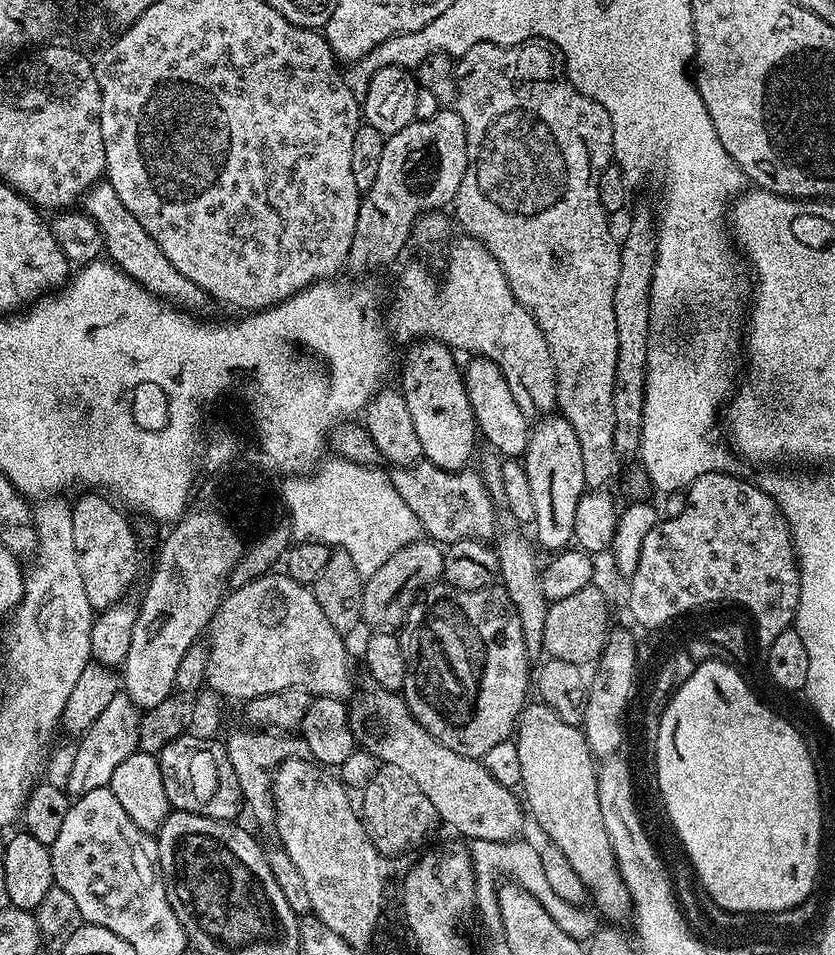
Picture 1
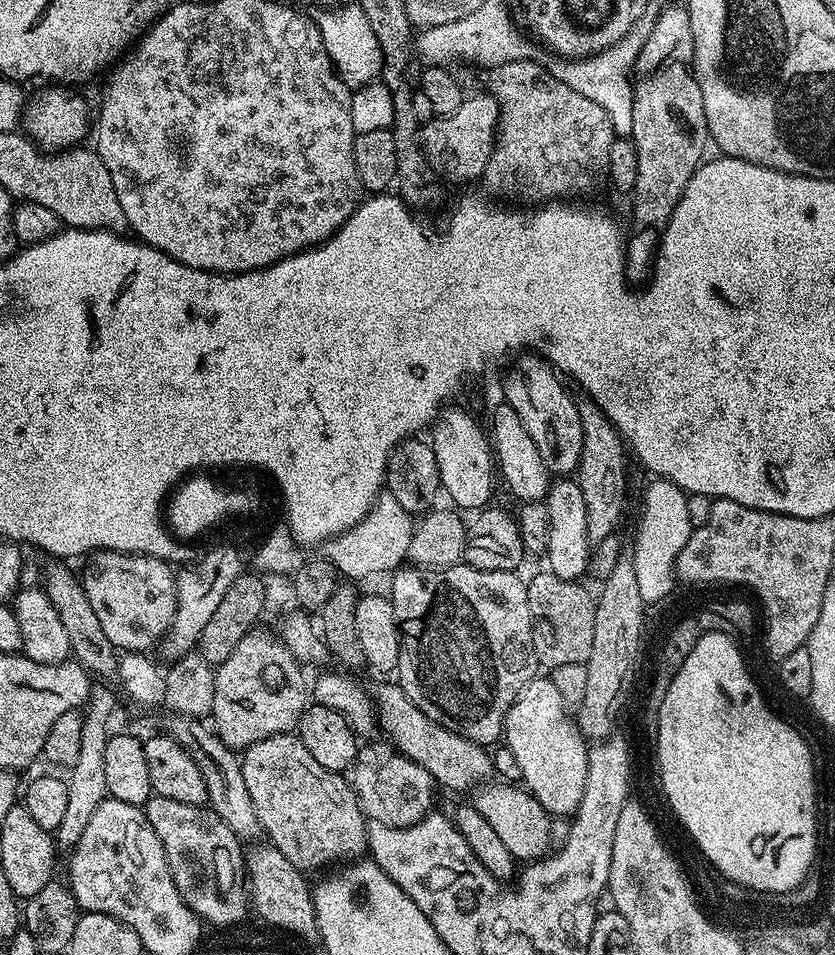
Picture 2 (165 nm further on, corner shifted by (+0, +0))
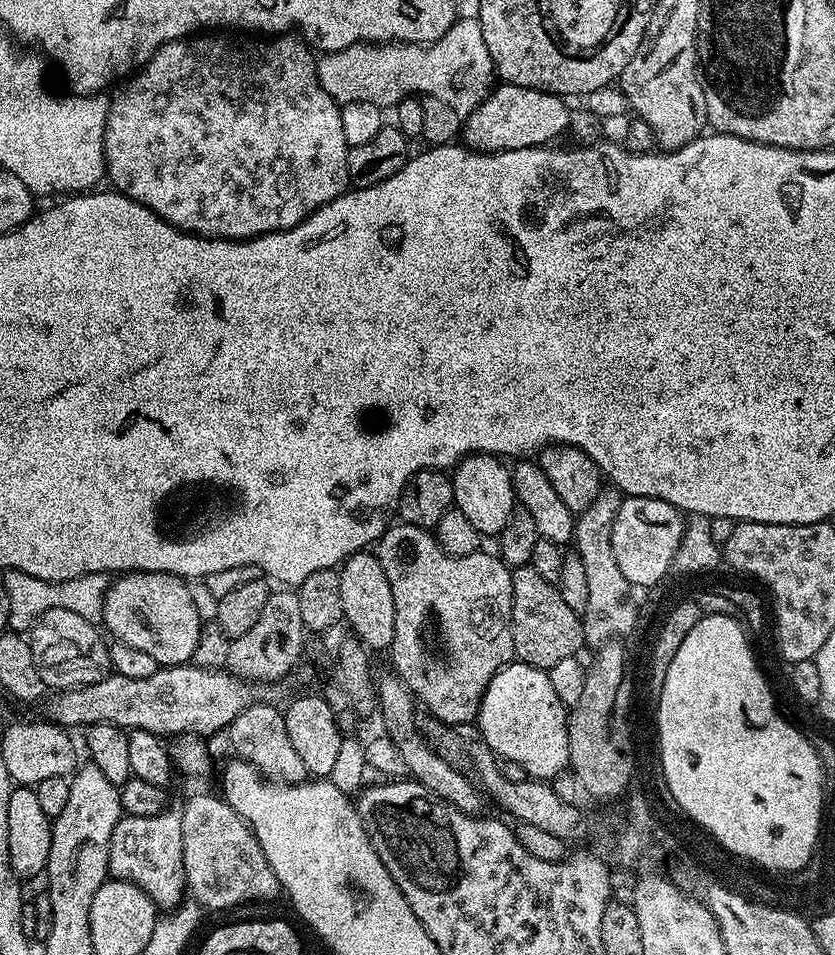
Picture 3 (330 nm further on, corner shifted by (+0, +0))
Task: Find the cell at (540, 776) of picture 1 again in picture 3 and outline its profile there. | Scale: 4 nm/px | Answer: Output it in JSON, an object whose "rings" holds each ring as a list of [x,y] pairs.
{"rings":[[[513,662],[494,674],[480,703],[480,738],[497,757],[518,762],[529,777],[551,781],[569,767],[568,713],[543,668]]]}

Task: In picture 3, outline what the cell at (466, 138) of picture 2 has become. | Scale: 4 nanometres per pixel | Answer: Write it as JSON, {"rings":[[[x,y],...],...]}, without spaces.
{"rings":[[[500,82],[485,96],[475,110],[468,113],[462,124],[462,140],[467,147],[477,152],[505,152],[506,150],[522,150],[556,142],[568,128],[572,116],[568,113],[569,101],[554,92],[544,92],[541,88],[527,88],[517,84]]]}

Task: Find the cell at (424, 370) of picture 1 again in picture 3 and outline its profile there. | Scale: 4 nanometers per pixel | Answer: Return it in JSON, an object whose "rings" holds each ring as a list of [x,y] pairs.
{"rings":[[[477,454],[474,456],[466,456],[459,464],[456,465],[451,473],[452,482],[452,502],[453,505],[462,514],[466,514],[467,520],[474,525],[474,530],[480,532],[481,537],[492,538],[499,537],[500,532],[510,522],[512,513],[516,511],[518,505],[516,503],[516,491],[512,489],[512,474],[507,464],[499,456],[486,456]]]}

